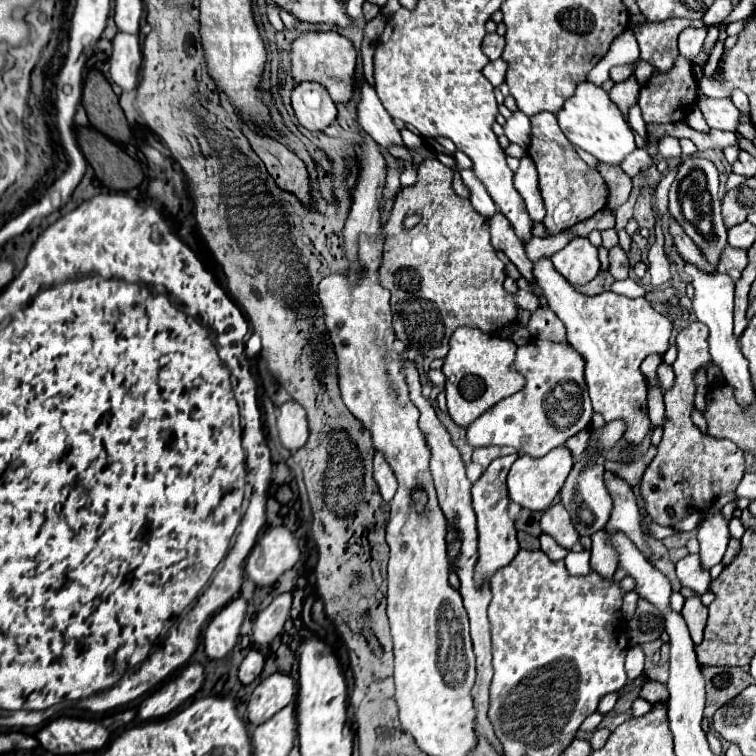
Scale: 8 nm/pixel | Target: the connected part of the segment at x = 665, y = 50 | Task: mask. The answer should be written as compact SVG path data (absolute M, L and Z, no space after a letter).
M683 18L646 23L631 23L631 31L641 47L641 59L651 63L657 71L669 71L675 65L675 59L679 57L677 37L685 27L703 27L701 21Z

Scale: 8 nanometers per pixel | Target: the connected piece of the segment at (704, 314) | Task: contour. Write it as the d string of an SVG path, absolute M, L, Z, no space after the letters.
M685 261L685 273L691 277L691 285L695 287L693 313L697 315L697 319L701 323L705 323L709 327L711 363L721 369L721 373L727 379L727 383L735 387L737 401L743 407L747 407L753 401L753 397L755 397L755 389L753 389L751 379L749 379L747 359L743 357L743 353L741 353L741 349L737 345L737 337L733 335L733 291L735 291L735 283L733 283L733 279L729 275L705 273L705 271L701 271L697 265L693 265L689 261Z

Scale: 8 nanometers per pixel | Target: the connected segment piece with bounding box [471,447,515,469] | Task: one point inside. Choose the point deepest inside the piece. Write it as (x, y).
(483, 457)

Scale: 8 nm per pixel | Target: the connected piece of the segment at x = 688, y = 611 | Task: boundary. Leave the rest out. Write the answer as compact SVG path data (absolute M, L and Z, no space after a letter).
M689 597L681 615L685 617L685 623L689 627L691 639L695 645L699 645L703 641L703 631L705 631L705 623L707 623L707 615L709 609L701 603L699 597Z

